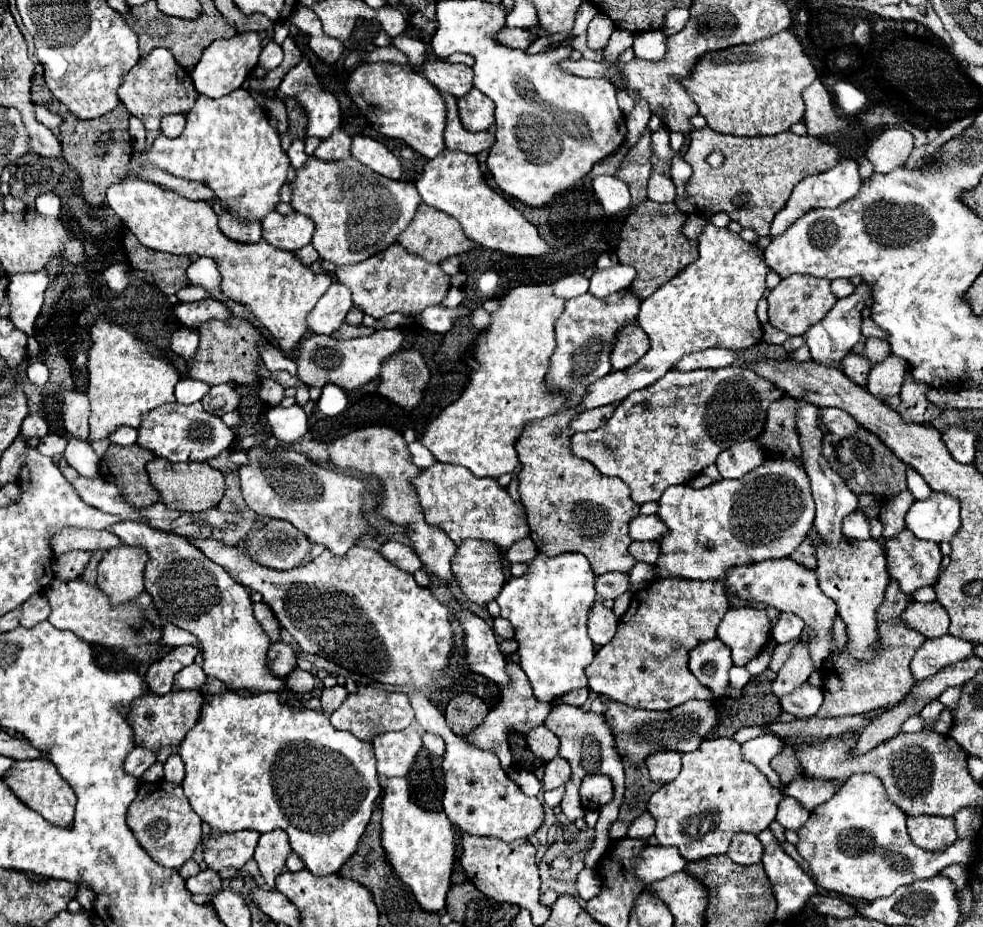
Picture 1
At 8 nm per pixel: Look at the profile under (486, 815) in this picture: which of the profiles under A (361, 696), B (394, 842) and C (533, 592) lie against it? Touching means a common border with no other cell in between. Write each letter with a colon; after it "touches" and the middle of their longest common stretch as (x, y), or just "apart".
A: touches (411, 708)
B: touches (449, 820)
C: apart

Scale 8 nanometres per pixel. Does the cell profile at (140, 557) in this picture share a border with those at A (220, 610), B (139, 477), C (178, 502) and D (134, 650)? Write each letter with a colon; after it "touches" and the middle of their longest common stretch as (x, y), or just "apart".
A: touches (145, 563)
B: apart
C: apart
D: touches (109, 597)

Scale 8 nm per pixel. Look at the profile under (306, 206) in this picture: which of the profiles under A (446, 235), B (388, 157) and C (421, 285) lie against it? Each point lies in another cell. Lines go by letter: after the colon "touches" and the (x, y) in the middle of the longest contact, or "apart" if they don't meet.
A: touches (408, 224)
B: touches (374, 170)
C: touches (365, 259)

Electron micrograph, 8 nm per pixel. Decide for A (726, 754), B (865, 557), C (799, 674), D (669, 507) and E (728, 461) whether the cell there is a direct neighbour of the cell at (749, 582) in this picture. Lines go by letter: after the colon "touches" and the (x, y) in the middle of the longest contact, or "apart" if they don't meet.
A: apart
B: touches (825, 593)
C: touches (810, 654)
D: touches (753, 563)
E: apart

